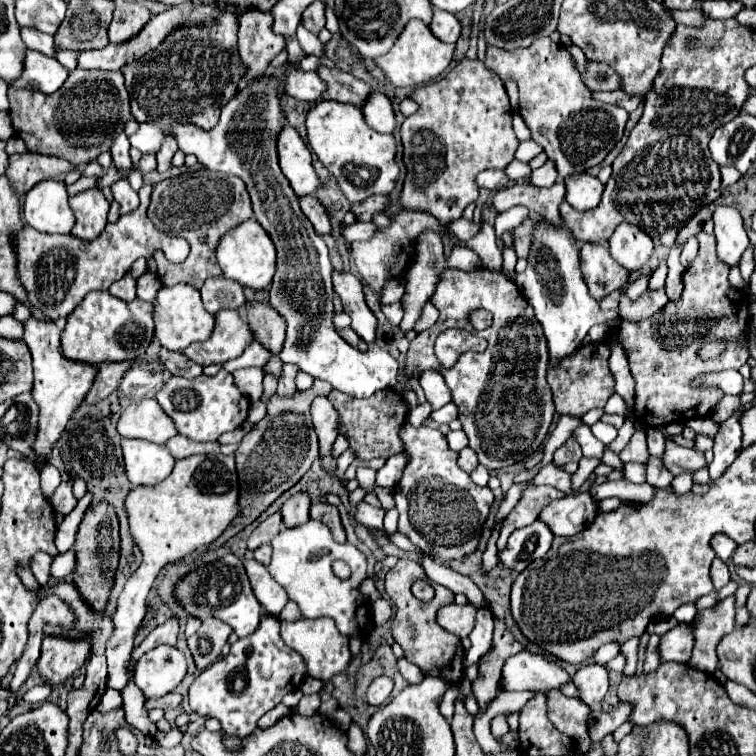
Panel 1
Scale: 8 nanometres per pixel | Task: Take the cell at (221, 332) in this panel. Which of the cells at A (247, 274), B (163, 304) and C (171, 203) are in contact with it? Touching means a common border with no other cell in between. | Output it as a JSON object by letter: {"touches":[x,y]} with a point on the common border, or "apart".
{"A":"apart","B":{"touches":[207,339]},"C":"apart"}

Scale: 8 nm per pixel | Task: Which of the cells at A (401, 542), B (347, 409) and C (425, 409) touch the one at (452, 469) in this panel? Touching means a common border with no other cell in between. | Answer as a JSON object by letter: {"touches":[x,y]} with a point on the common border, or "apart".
{"A":{"touches":[409,540]},"B":{"touches":[399,436]},"C":{"touches":[414,425]}}

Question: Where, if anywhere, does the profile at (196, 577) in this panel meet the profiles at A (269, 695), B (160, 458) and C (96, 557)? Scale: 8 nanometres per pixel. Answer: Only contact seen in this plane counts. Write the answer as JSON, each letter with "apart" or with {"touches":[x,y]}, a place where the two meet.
{"A":{"touches":[254,630]},"B":"apart","C":"apart"}

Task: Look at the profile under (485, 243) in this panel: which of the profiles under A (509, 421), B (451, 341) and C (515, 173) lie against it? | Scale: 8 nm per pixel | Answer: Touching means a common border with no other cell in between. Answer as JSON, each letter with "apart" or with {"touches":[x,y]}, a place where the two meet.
{"A":{"touches":[490,269]},"B":"apart","C":"apart"}

